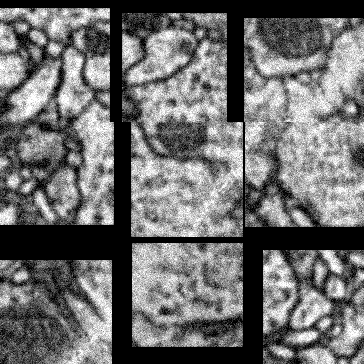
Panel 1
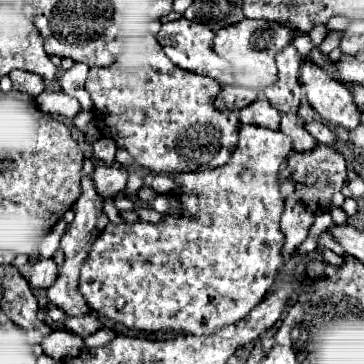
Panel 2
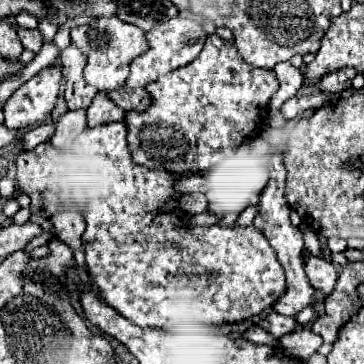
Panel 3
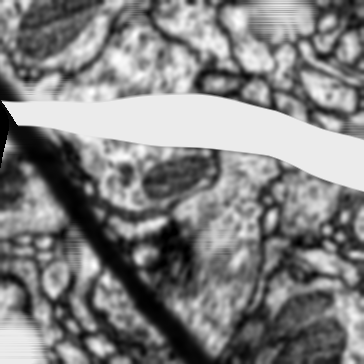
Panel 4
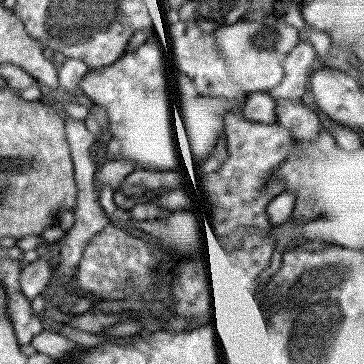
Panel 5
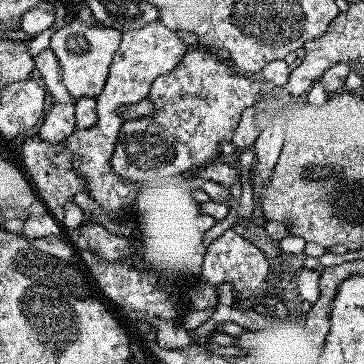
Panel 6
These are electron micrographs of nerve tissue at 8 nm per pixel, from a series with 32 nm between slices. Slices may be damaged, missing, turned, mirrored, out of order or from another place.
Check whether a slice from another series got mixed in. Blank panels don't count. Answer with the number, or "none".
none

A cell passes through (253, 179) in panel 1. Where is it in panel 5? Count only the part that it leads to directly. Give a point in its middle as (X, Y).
(112, 173)

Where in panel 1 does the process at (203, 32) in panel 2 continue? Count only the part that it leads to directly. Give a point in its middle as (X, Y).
(166, 51)

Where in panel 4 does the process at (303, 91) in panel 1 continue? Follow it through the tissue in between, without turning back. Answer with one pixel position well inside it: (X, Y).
(45, 88)

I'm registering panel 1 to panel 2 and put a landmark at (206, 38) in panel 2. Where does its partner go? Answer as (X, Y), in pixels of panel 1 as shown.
(147, 45)

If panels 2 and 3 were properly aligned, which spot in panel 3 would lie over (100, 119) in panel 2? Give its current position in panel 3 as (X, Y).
(263, 119)

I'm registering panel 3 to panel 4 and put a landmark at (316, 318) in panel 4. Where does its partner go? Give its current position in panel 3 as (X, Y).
(28, 291)

